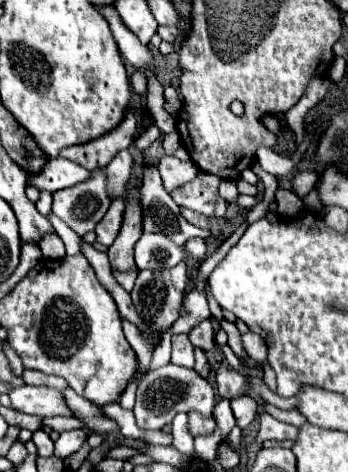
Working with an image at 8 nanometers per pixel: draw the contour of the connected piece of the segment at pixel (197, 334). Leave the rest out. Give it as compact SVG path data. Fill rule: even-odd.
M212 318L202 320L198 326L194 326L188 334L190 342L198 348L202 348L204 352L214 348L214 328L212 328Z

